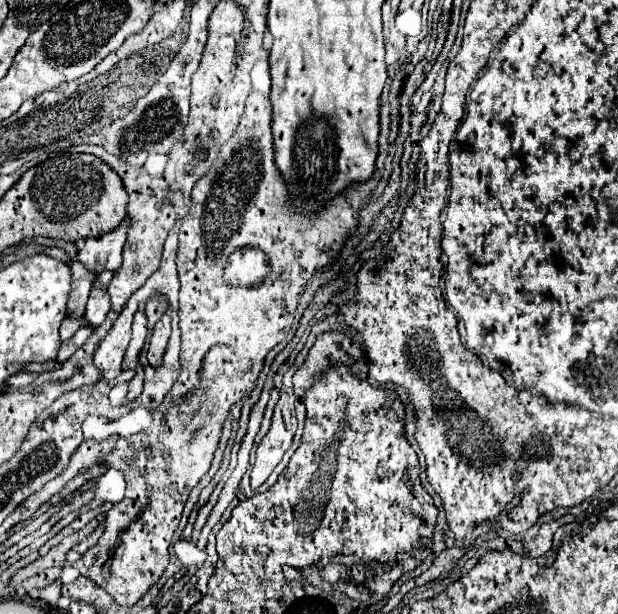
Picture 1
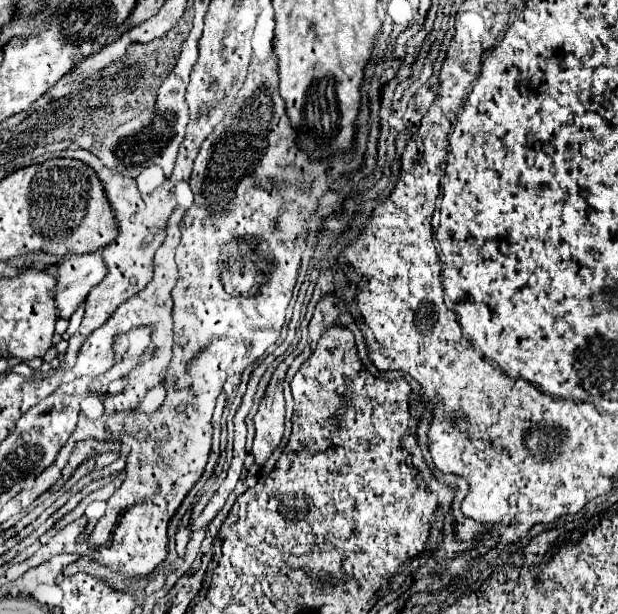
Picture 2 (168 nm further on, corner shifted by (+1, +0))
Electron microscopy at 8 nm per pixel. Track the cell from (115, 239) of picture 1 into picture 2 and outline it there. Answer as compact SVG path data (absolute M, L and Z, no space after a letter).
M101 251L85 253L63 259L55 273L55 303L61 319L69 319L87 291L107 275L107 267L101 259Z

